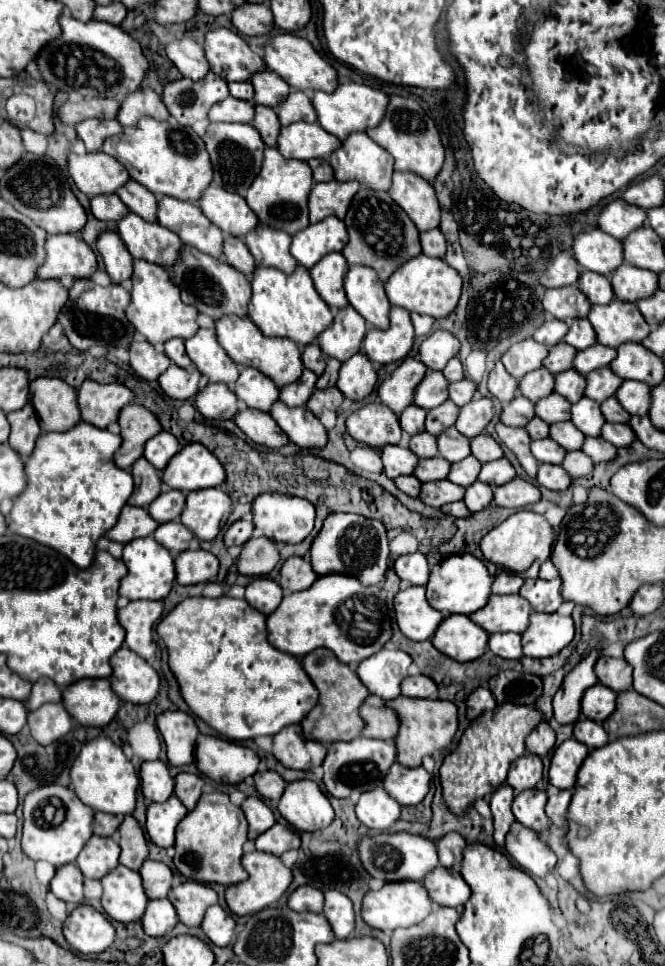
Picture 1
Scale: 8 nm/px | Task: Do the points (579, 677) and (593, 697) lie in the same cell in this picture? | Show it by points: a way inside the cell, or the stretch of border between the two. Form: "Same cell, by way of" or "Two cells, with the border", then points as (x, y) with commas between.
Two cells, with the border (582, 716), (581, 703), (584, 692), (586, 692), (588, 688), (591, 688), (592, 686), (595, 686), (597, 683), (599, 683)

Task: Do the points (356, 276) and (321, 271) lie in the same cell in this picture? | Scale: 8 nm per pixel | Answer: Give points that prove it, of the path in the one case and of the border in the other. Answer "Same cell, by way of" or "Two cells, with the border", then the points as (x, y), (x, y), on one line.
Two cells, with the border (349, 263), (348, 271), (345, 271), (343, 281), (343, 287), (349, 305)

